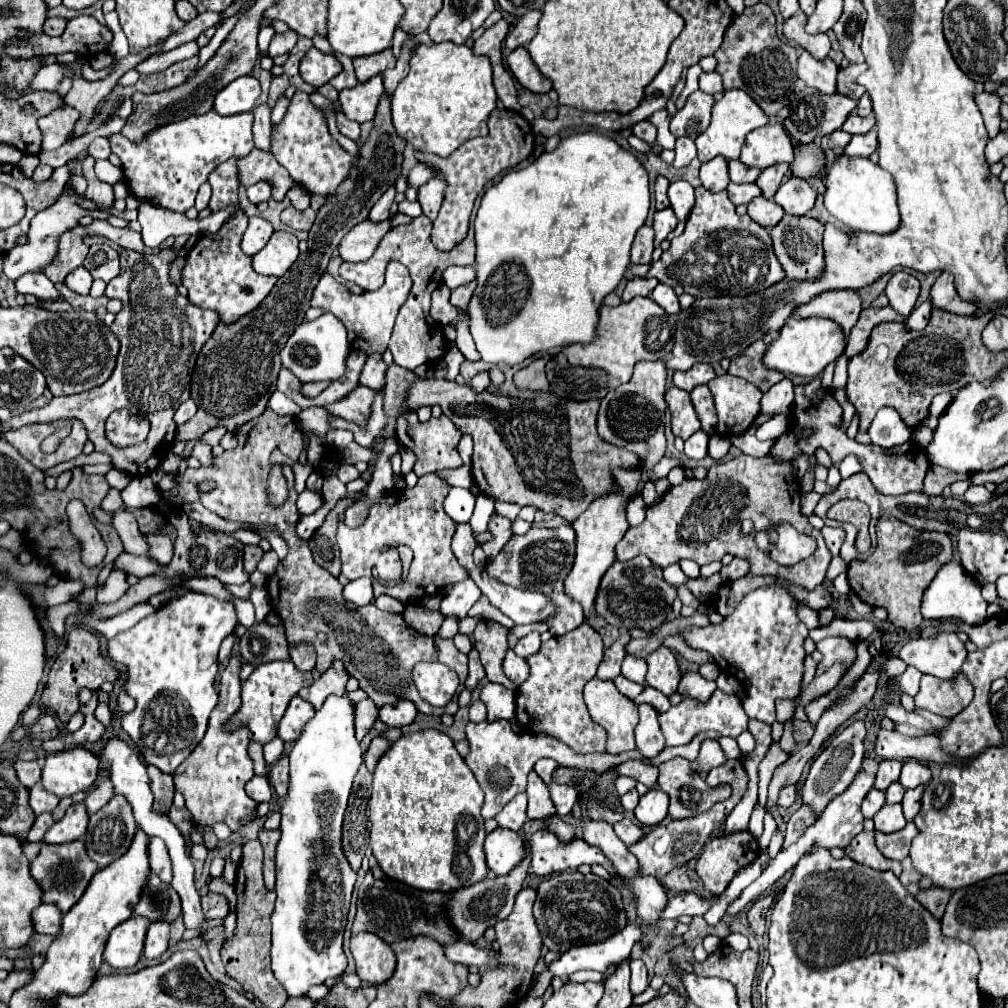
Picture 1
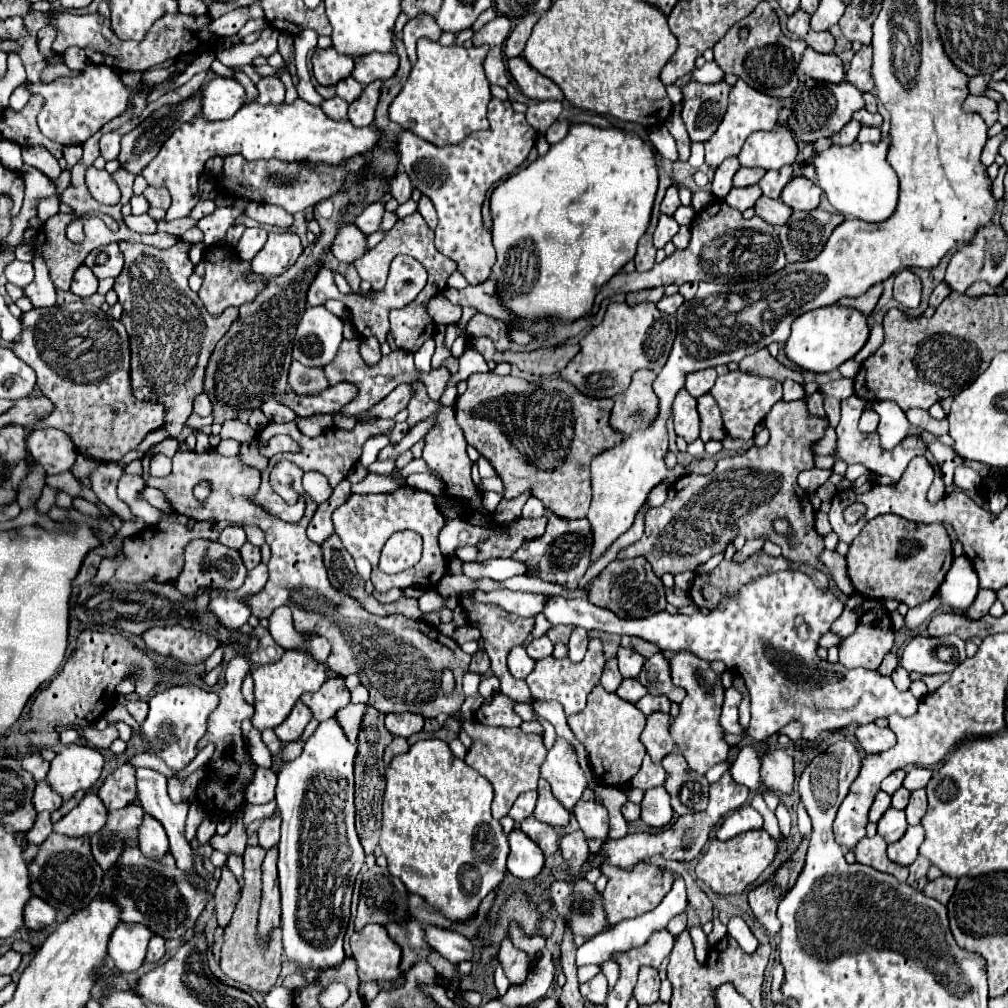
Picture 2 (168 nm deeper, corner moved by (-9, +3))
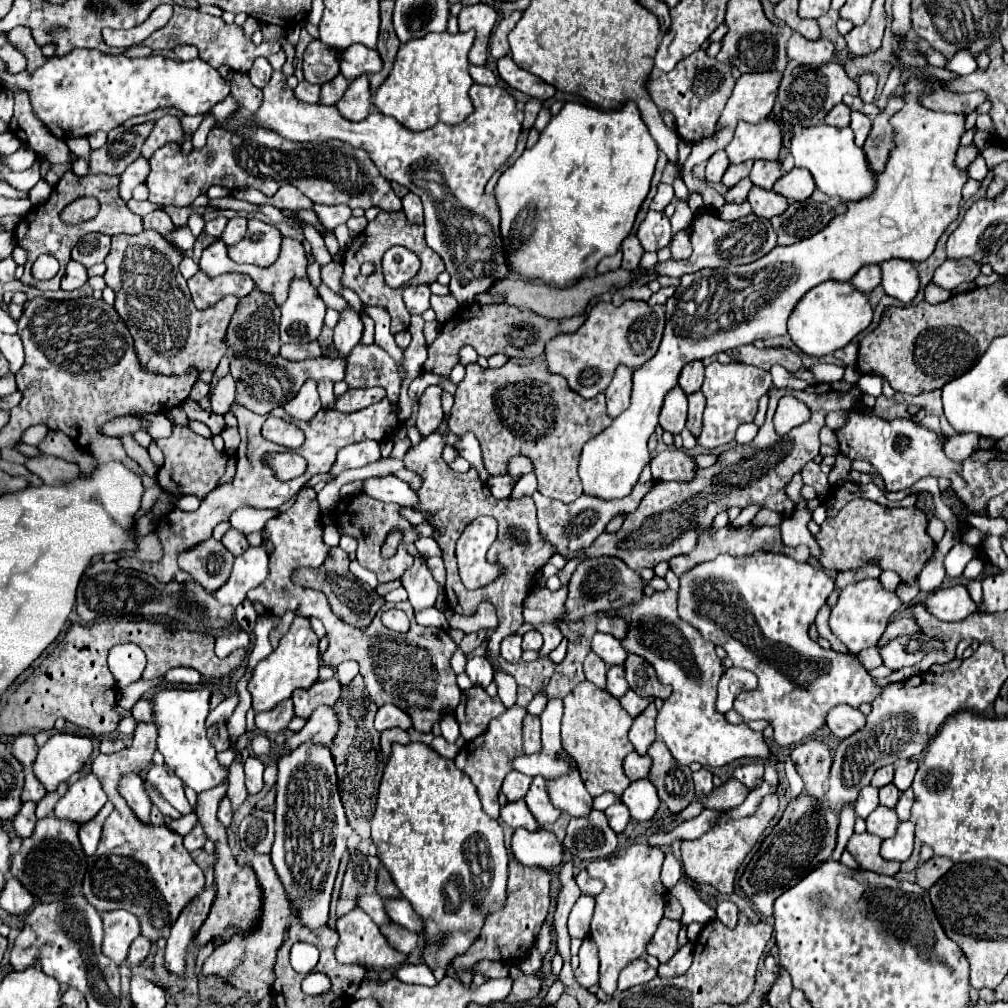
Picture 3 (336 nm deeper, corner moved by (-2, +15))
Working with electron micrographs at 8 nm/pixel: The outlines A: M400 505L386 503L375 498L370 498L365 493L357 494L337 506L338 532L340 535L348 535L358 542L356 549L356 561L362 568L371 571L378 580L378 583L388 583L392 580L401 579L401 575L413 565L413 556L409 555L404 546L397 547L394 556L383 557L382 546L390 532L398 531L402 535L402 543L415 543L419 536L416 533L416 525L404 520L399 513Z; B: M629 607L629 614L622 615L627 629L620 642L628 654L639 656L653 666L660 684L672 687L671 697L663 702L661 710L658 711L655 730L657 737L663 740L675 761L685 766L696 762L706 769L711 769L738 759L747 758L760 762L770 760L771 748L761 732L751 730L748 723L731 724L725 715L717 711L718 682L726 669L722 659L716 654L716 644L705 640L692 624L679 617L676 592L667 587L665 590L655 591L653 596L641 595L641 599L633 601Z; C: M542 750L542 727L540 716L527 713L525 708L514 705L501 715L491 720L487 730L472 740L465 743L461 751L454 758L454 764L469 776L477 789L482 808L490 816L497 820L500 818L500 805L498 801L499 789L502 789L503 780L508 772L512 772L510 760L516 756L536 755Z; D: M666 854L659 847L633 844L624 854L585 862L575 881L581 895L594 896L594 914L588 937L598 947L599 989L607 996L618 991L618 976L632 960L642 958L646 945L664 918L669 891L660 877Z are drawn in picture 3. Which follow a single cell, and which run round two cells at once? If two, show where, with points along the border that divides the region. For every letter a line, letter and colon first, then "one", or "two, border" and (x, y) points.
A: one
B: one
C: two, border (527, 714), (521, 720), (522, 754)
D: two, border (584, 867), (593, 877), (599, 878), (603, 883), (602, 889), (594, 896)

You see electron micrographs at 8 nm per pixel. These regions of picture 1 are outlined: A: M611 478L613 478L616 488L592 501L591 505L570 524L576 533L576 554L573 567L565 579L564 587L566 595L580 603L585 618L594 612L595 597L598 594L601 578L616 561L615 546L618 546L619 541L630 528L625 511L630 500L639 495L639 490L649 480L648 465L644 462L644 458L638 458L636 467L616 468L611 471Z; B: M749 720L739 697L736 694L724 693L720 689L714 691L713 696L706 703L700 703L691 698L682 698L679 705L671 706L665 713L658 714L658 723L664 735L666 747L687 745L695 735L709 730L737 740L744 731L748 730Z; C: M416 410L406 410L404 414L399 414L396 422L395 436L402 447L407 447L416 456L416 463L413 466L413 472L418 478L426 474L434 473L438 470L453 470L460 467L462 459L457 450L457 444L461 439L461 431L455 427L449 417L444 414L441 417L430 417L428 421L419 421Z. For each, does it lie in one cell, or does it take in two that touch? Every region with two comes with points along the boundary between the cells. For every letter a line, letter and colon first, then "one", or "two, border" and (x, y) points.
A: one
B: one
C: one

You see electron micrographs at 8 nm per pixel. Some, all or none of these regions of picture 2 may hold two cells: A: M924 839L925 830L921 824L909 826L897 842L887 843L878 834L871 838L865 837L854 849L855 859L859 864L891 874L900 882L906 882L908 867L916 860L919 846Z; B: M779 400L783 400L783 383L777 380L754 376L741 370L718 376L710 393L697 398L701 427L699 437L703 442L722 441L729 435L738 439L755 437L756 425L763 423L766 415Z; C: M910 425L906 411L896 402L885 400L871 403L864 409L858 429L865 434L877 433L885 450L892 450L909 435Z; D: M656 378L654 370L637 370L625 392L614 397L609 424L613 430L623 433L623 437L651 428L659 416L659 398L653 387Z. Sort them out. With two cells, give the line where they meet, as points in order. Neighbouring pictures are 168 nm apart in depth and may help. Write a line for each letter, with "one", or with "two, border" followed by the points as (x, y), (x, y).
A: two, border (887, 843), (886, 854), (893, 861), (907, 867)
B: two, border (708, 393), (714, 398), (720, 410), (723, 428), (727, 434)
C: two, border (869, 405), (879, 417), (879, 422), (875, 429), (876, 432)
D: one

